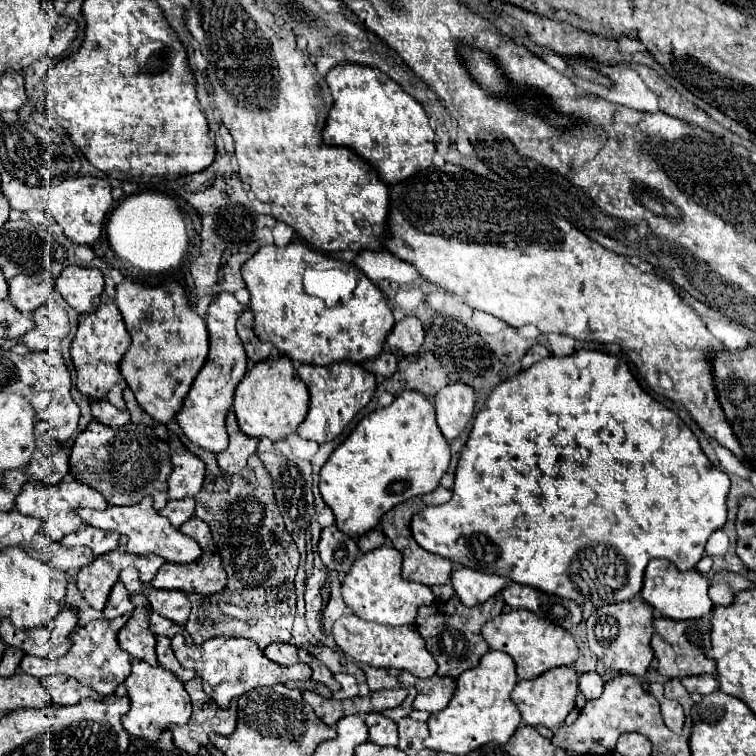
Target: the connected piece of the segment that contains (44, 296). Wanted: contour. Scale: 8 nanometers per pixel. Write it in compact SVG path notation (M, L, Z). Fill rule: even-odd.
M16 276L10 282L10 296L8 300L24 314L32 314L38 306L52 300L54 294L54 282L52 280L40 280L36 276Z

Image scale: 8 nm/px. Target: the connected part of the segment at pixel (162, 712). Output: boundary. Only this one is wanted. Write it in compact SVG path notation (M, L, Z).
M132 660L132 672L124 680L124 686L128 690L130 698L130 712L122 718L124 728L144 740L158 740L158 736L170 726L170 724L186 724L192 714L192 704L188 698L188 692L184 690L184 684L174 676L168 674L162 666L148 666L146 662Z

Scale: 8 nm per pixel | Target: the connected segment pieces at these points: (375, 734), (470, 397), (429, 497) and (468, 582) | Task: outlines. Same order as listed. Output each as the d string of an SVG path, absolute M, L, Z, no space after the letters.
M368 714L366 724L370 730L370 740L378 746L396 746L398 744L398 728L396 722L382 714Z
M454 382L442 388L434 398L438 426L448 442L452 442L470 422L474 414L474 390L464 382Z
M438 486L434 492L422 496L420 500L422 500L422 504L444 504L444 502L448 502L450 498L452 498L452 490L444 488L444 486Z
M464 566L452 572L450 584L464 606L474 606L496 596L502 588L506 588L508 580Z

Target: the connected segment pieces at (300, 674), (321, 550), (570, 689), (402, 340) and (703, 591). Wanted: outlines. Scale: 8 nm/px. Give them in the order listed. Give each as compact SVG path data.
M176 634L172 638L172 650L180 664L184 668L196 670L196 674L202 678L206 694L220 706L228 708L230 700L240 698L244 692L258 688L258 686L274 686L274 684L284 684L288 680L310 680L312 670L308 664L294 664L294 666L282 666L272 662L270 658L264 656L264 652L248 638L210 638L200 646L188 646L182 634Z
M334 524L322 530L320 542L318 542L318 554L324 566L336 572L348 572L358 552L360 550L358 550L356 540L348 534L342 534Z
M564 666L564 668L552 668L532 680L520 680L512 692L512 702L518 706L522 720L528 726L542 724L550 730L556 730L564 724L564 718L574 708L576 692L578 692L578 674L572 666Z
M406 316L404 320L396 322L386 338L388 350L392 350L392 354L402 352L404 356L416 354L422 342L424 342L424 330L422 330L422 322L416 316Z
M666 558L650 560L644 574L642 598L654 606L662 616L672 620L688 620L688 618L702 618L710 612L712 602L708 598L708 580L698 570L678 570Z

